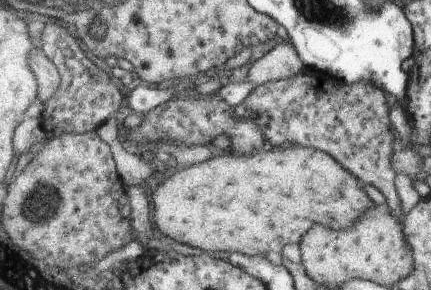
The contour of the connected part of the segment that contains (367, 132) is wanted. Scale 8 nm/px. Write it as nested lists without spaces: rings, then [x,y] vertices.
[[[305,67],[289,79],[258,85],[247,97],[247,101],[243,101],[243,105],[256,113],[256,117],[250,120],[259,125],[268,143],[281,148],[312,147],[334,156],[343,167],[358,176],[359,180],[373,185],[382,192],[388,207],[395,212],[401,223],[405,223],[407,214],[403,213],[401,197],[395,183],[398,172],[394,167],[394,156],[398,154],[400,146],[398,137],[393,137],[396,131],[392,131],[394,127],[389,121],[389,105],[387,105],[387,95],[383,93],[383,89],[377,89],[373,83],[368,82],[349,85],[329,73]]]

